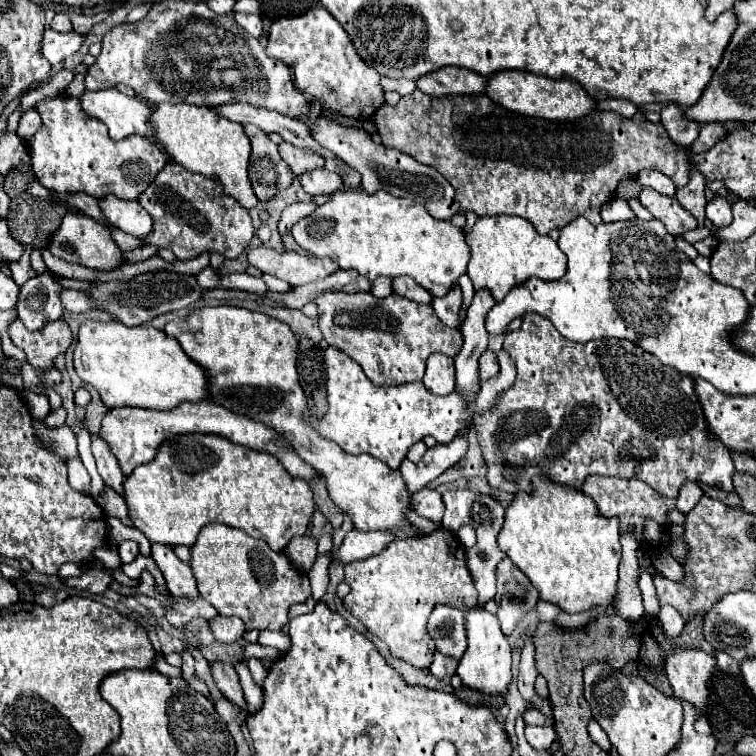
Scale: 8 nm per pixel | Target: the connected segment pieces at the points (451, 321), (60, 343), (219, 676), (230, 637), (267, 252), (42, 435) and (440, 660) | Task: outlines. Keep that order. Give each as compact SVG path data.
M457 285L445 297L435 297L431 301L431 305L433 305L437 317L441 319L441 323L445 323L453 329L457 329L461 325L459 313L461 313L461 307L463 307L463 293Z
M15 319L9 325L9 337L17 347L21 347L27 353L29 363L43 371L51 369L53 359L59 353L65 353L71 345L71 329L63 319L57 319L35 333L29 333L25 325L19 319Z
M215 661L215 663L211 663L211 673L213 673L213 679L215 679L219 691L229 701L233 701L237 707L241 707L243 711L247 711L247 703L245 703L245 697L243 697L243 689L239 685L239 677L237 677L237 671L233 669L233 665L231 663Z
M215 617L209 621L209 627L219 643L235 643L243 637L245 625L237 617Z
M269 247L249 249L247 261L261 273L275 275L293 287L329 277L339 269L337 263L327 257L305 257L293 251L275 251Z
M33 417L33 427L35 427L35 433L39 437L39 441L55 451L61 459L67 459L67 457L77 457L79 451L77 451L77 441L75 441L75 435L73 431L69 429L69 425L65 425L65 429L47 429L43 421L35 419Z
M435 653L435 659L433 659L433 665L431 665L431 673L437 677L437 679L445 679L445 677L453 677L455 671L457 671L457 665L459 661L449 657L449 655L443 655L443 653Z

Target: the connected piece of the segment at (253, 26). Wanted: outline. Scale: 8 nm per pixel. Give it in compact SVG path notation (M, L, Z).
M235 13L235 21L239 27L243 27L251 37L259 37L263 33L261 17L255 13Z

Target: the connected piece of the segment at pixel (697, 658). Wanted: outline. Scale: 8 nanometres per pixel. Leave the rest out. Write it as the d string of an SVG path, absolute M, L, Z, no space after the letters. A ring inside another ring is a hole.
M677 649L669 653L665 661L665 673L673 687L673 697L687 701L701 712L701 718L695 723L695 731L709 735L711 725L705 717L709 703L709 681L715 671L715 659L699 649Z

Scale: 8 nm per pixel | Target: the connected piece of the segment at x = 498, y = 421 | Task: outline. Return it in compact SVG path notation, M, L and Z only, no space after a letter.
M527 313L521 329L505 335L503 349L517 365L517 379L497 397L493 407L473 417L491 487L509 493L533 493L531 477L541 475L569 489L581 489L585 477L597 473L641 479L663 497L677 497L685 481L701 481L723 491L733 491L733 459L725 445L715 441L705 429L703 409L695 397L691 377L661 365L661 361L631 341L597 339L573 343L561 337L547 317L539 317L537 313Z

